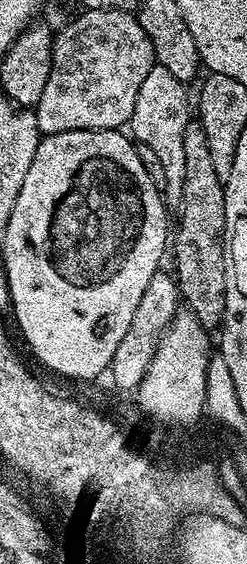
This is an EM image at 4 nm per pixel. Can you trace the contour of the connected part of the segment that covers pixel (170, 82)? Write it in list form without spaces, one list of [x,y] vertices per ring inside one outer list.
[[[153,64],[150,74],[146,74],[142,81],[142,90],[138,90],[138,102],[134,102],[134,114],[130,121],[130,129],[132,128],[133,132],[131,135],[141,145],[148,144],[149,150],[156,155],[157,162],[164,167],[164,180],[168,183],[166,196],[172,202],[179,201],[184,189],[186,153],[182,150],[182,138],[190,122],[188,92],[184,88],[187,88],[185,81],[174,78],[174,74],[170,74],[170,70],[160,64]]]

